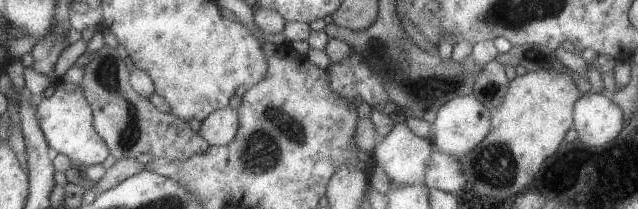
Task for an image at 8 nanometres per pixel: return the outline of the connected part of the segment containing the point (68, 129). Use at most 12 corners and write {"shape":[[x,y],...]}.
{"shape":[[54,78],[37,100],[39,126],[71,168],[101,166],[110,150],[80,84]]}

